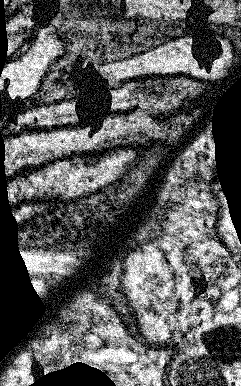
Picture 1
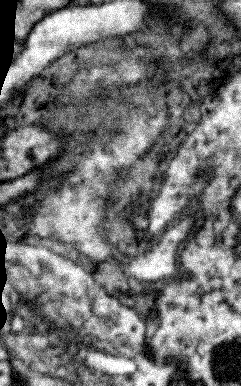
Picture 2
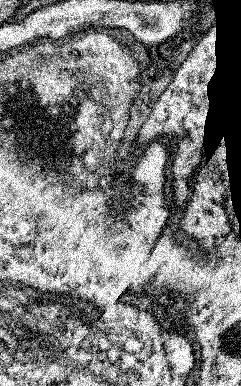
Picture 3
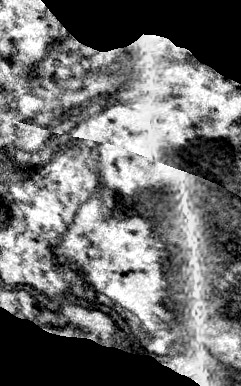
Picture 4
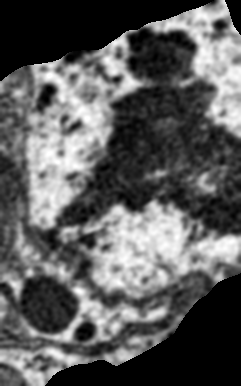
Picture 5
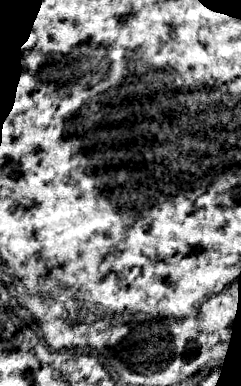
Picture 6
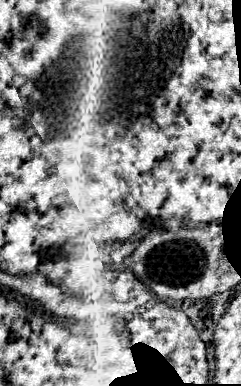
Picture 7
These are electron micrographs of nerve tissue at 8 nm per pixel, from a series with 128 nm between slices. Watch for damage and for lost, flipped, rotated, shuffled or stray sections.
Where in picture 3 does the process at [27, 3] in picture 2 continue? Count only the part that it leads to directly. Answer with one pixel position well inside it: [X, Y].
[2, 4]

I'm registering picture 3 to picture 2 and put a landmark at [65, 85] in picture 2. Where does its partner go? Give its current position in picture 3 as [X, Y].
[6, 103]

